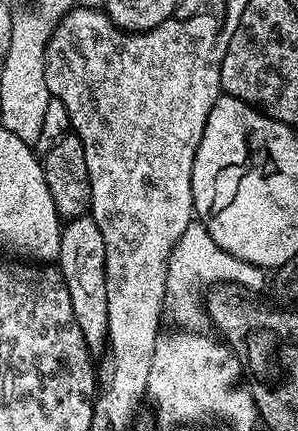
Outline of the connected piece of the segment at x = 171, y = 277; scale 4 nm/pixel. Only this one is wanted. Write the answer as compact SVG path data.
M194 223L187 227L187 231L183 231L179 243L173 249L173 254L169 256L165 301L173 304L177 309L193 309L196 305L198 308L206 287L232 283L241 285L244 289L261 291L265 285L265 277L267 277L266 270L260 269L258 265L247 263L243 259L237 259L235 255L219 247L215 239L211 239L205 225Z

